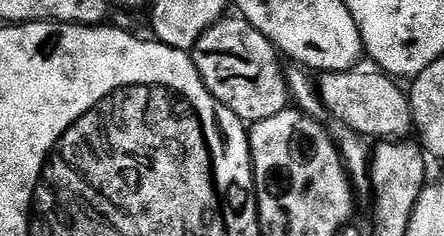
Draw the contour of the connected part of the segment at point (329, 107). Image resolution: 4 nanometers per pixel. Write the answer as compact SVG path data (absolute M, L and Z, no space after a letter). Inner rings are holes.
M379 71L326 72L319 77L320 100L328 114L332 114L343 127L351 128L357 136L380 136L376 138L404 138L413 131L412 101L409 93L399 88L393 77Z

